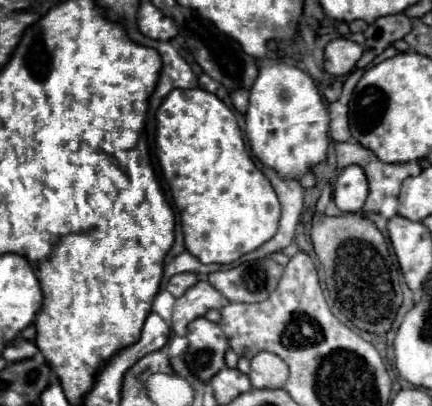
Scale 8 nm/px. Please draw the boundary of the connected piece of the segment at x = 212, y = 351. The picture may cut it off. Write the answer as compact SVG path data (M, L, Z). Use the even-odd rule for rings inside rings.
M197 318L187 328L189 350L185 354L185 364L195 378L201 382L209 382L223 366L225 352L229 348L225 334L219 324L209 322L207 318Z

